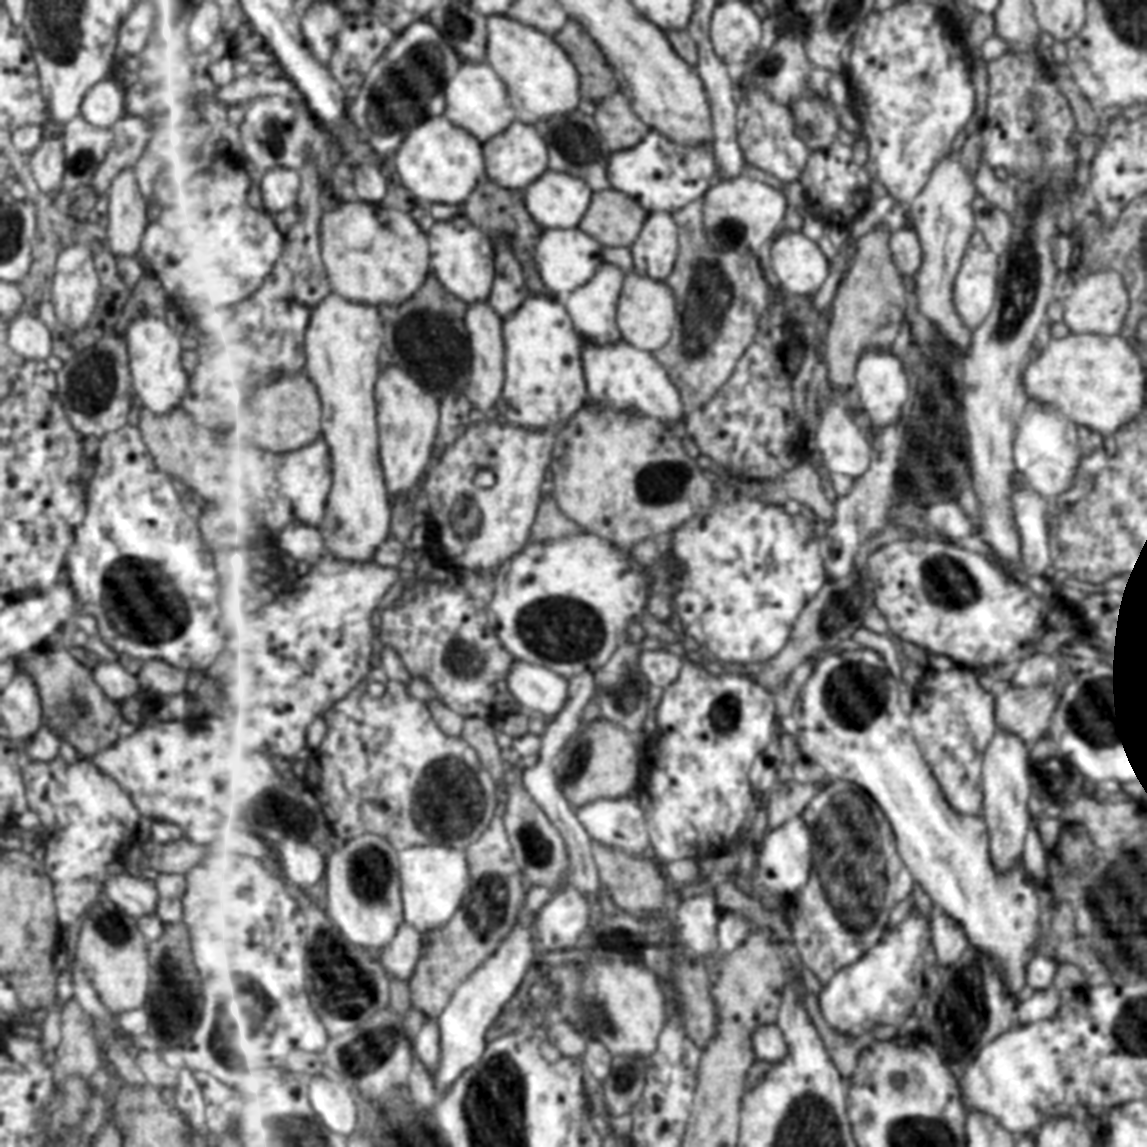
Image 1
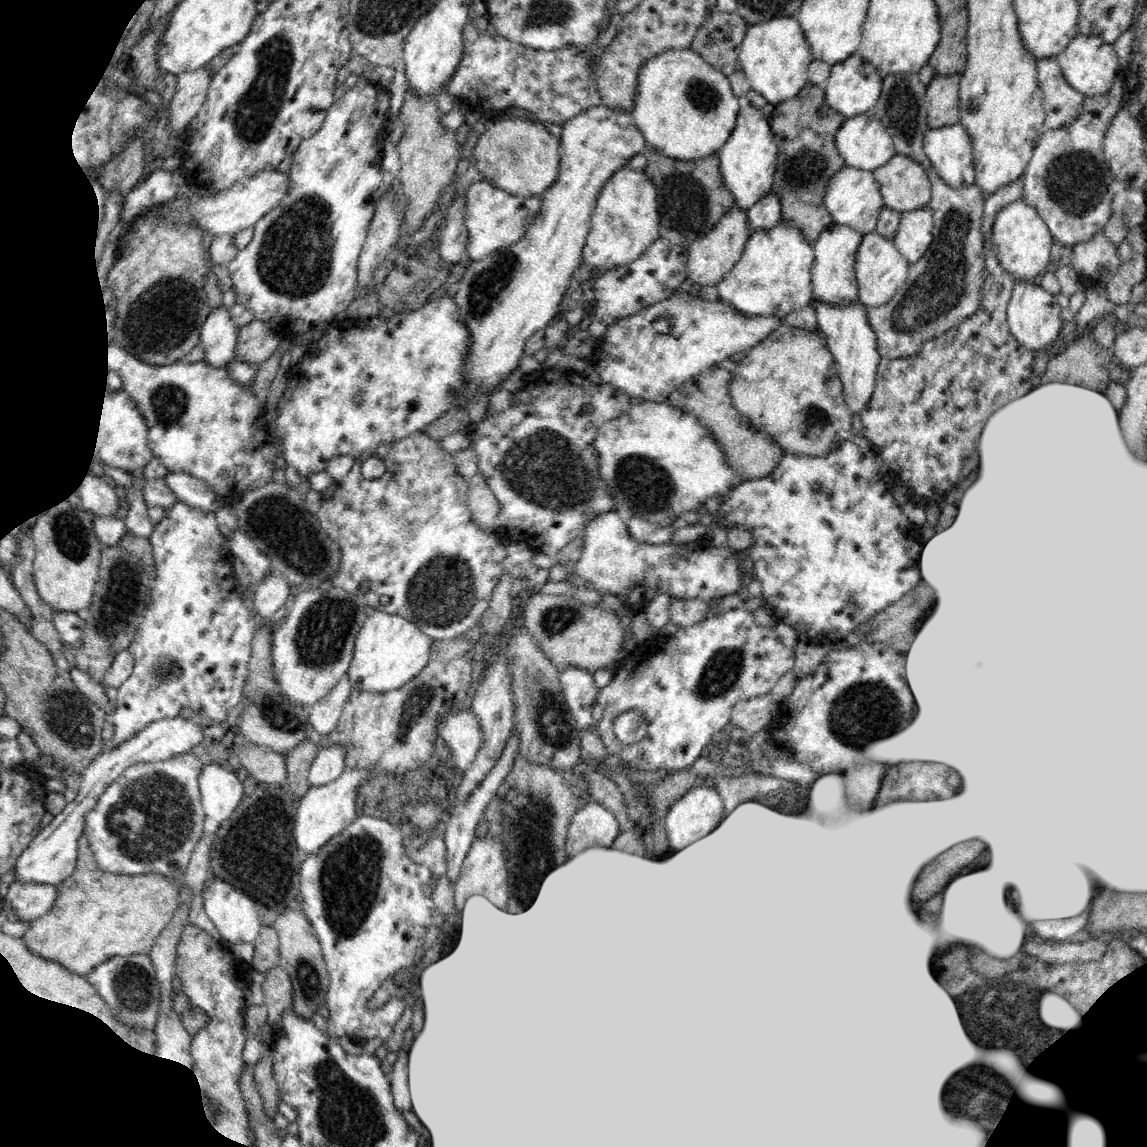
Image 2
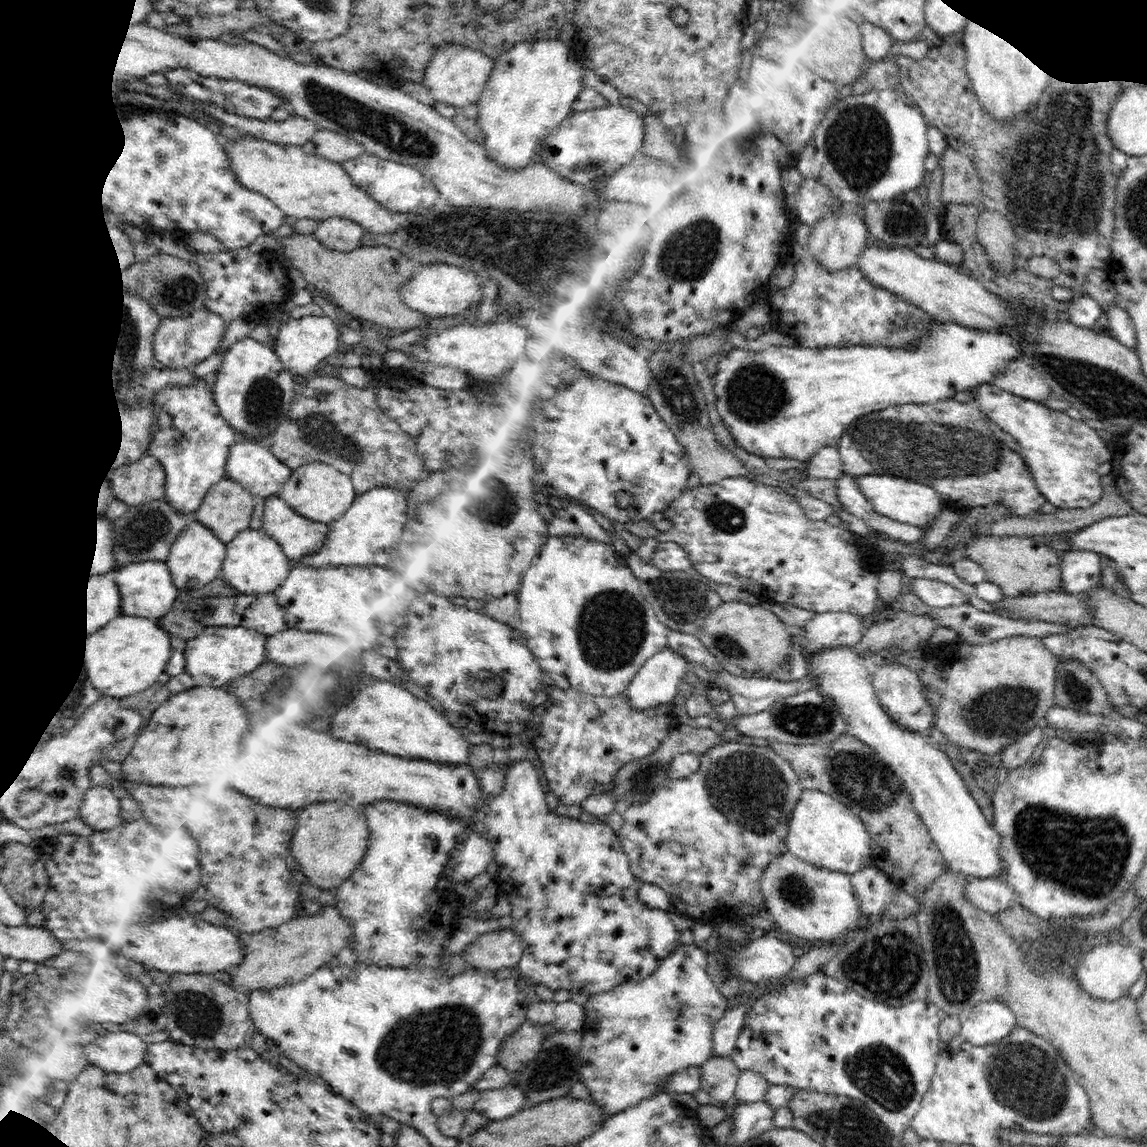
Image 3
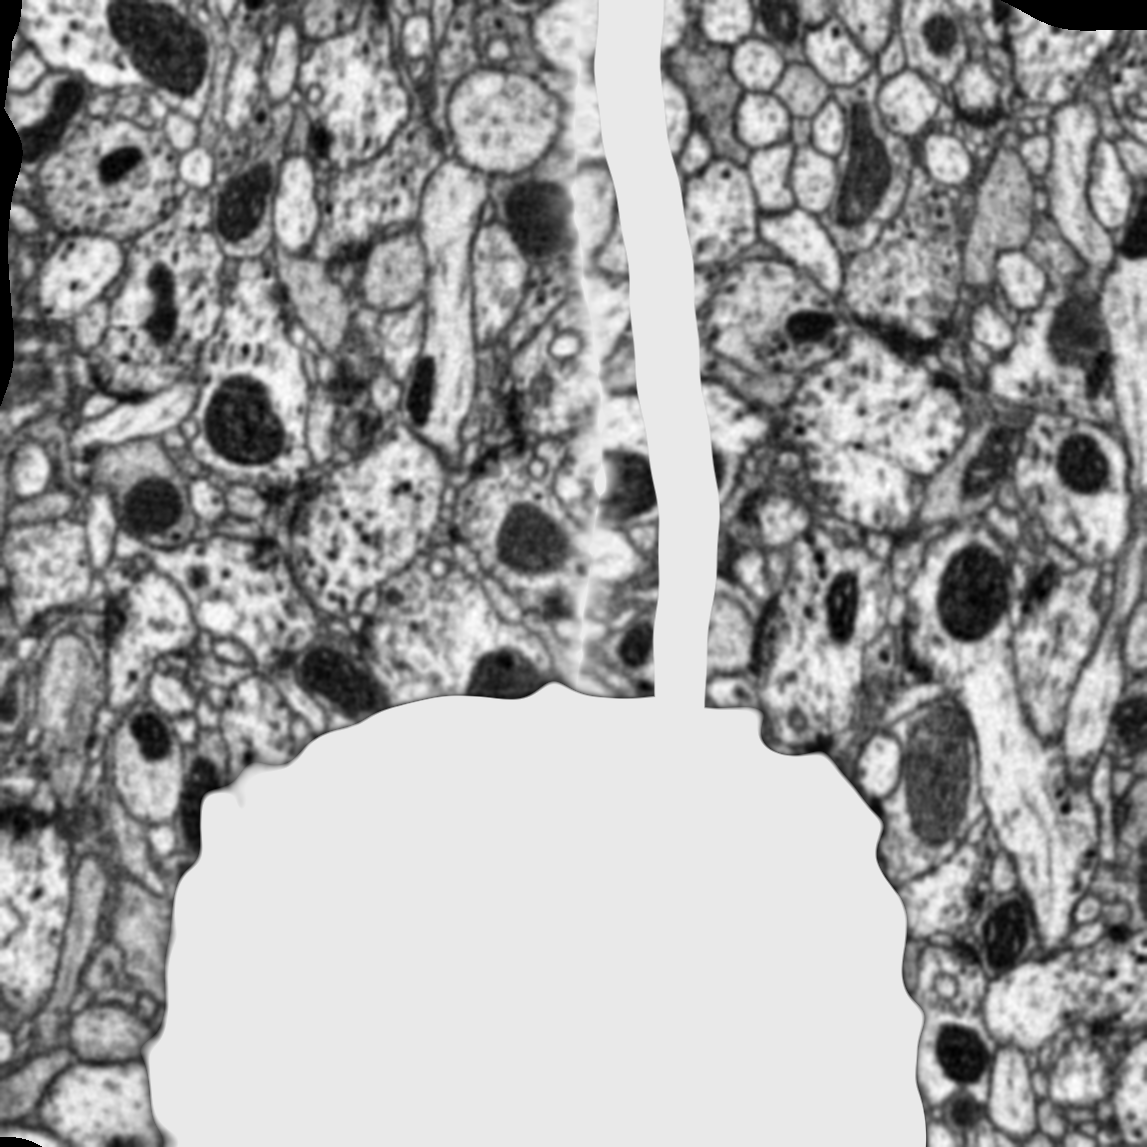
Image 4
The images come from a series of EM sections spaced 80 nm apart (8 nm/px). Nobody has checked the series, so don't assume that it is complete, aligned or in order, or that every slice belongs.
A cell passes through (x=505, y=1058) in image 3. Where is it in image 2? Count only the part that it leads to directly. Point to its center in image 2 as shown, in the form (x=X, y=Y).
(x=256, y=343)

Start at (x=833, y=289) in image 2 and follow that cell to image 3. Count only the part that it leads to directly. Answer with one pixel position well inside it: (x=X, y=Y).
(x=299, y=536)

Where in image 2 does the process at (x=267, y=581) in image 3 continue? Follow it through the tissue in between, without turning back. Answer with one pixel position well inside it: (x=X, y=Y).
(x=852, y=198)

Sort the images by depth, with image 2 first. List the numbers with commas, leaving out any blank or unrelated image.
2, 4, 1, 3

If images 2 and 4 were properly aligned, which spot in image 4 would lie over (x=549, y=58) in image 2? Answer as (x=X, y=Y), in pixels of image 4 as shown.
(x=385, y=161)

